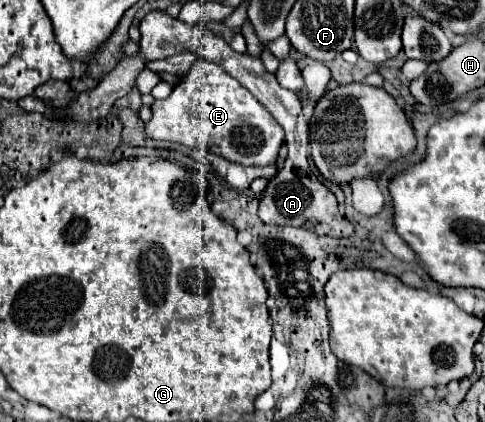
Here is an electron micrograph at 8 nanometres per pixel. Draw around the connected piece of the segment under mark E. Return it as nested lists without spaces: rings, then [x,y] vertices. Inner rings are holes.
[[[199,61],[187,79],[167,99],[155,101],[151,109],[153,117],[145,125],[145,133],[151,139],[205,149],[247,167],[273,165],[285,139],[283,127],[279,127],[271,113],[237,79],[231,79],[223,67],[207,61]]]

